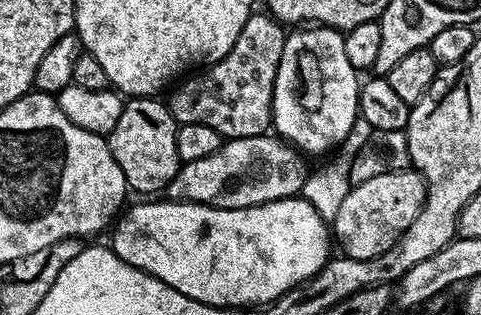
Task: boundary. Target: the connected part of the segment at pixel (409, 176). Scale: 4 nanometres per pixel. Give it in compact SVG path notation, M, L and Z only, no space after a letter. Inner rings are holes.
M414 168L386 171L348 192L343 195L342 208L338 208L338 216L330 226L347 257L370 260L390 249L418 216L424 203L424 177Z

